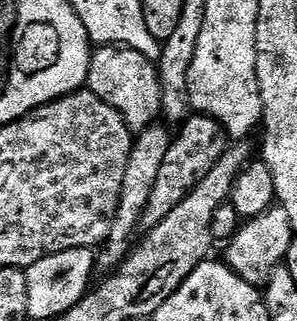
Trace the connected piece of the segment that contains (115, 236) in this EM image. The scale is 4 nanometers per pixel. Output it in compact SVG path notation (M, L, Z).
M163 121L151 123L134 136L129 153L129 165L125 165L125 182L121 185L119 208L113 217L113 225L109 229L107 238L103 240L97 251L97 267L100 272L114 271L131 250L133 246L131 234L137 229L140 230L143 213L149 203L149 193L153 193L153 184L157 182L161 165L165 161L165 153L169 153L172 138L172 128Z

